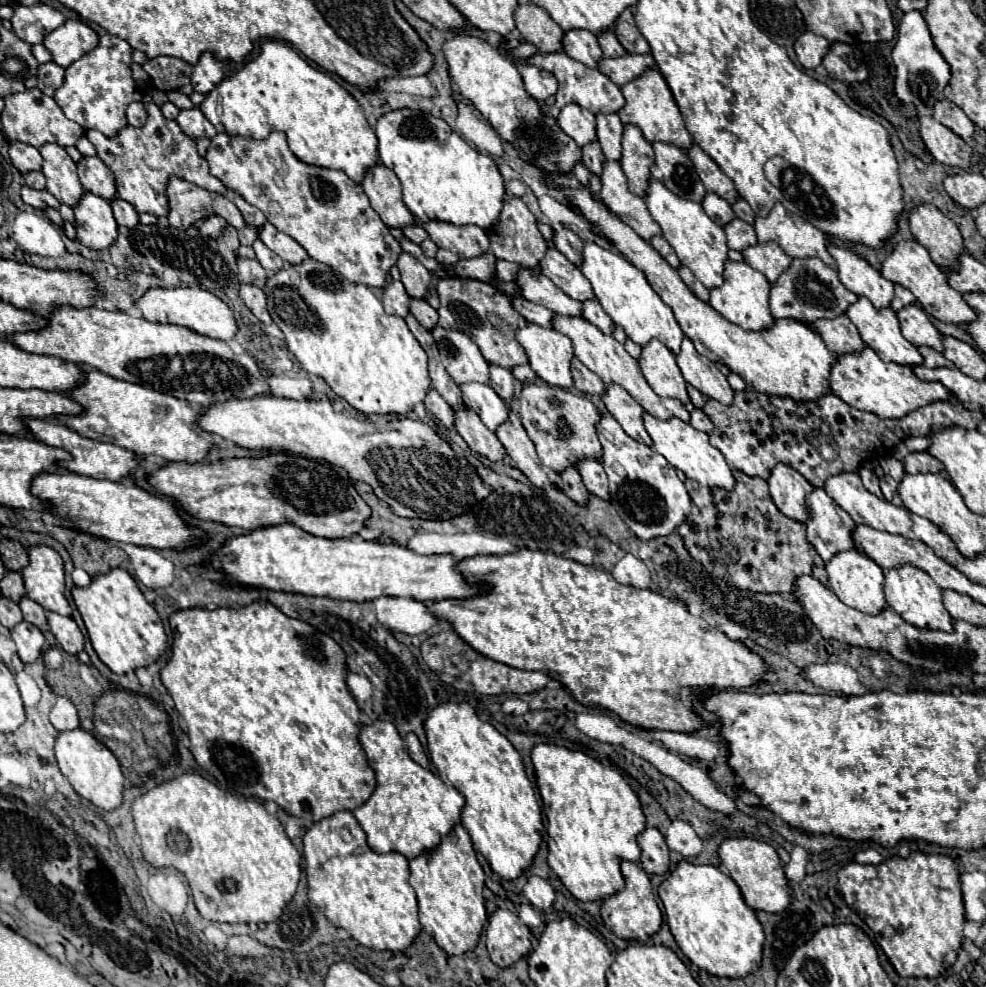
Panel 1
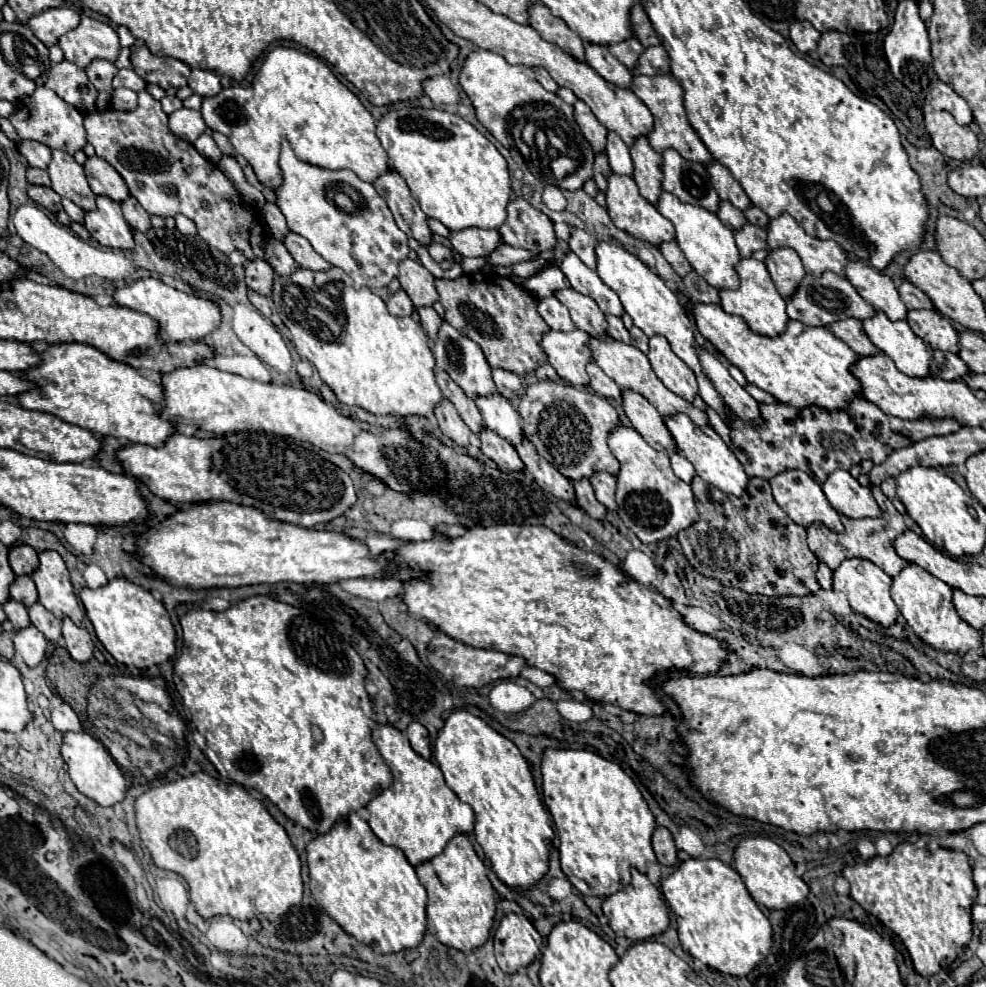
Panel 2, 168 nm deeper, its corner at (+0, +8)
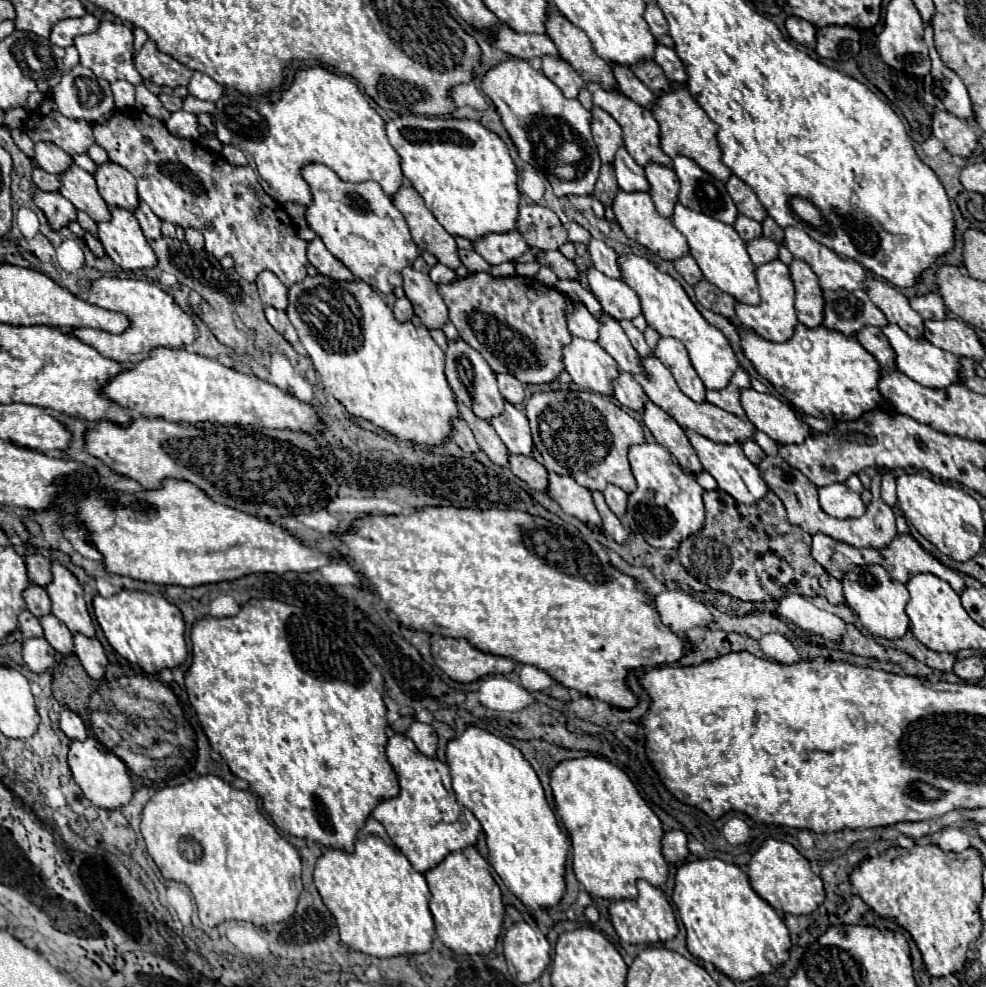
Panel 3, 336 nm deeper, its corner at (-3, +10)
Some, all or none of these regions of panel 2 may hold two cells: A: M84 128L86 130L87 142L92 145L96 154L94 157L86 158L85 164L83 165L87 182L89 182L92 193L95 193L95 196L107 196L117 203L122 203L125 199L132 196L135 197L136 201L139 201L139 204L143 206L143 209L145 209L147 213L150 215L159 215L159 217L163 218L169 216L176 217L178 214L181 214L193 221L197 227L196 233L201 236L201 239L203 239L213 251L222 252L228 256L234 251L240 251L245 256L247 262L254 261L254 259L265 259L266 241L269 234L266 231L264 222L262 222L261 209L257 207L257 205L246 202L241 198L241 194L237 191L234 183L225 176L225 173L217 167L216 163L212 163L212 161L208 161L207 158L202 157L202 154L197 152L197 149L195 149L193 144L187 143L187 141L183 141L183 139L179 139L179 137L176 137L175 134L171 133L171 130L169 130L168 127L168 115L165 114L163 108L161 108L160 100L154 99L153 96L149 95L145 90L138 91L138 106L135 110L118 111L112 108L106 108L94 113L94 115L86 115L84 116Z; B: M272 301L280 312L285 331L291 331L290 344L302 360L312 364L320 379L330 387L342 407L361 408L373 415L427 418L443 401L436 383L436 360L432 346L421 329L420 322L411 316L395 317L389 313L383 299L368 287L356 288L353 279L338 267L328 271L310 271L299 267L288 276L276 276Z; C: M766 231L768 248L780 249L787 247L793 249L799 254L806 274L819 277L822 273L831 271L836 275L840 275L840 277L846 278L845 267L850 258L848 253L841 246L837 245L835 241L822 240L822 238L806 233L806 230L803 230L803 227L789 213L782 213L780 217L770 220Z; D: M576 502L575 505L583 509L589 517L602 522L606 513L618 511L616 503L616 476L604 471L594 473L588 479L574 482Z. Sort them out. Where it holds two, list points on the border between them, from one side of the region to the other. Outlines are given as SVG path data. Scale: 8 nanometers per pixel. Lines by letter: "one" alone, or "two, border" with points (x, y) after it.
A: two, border (96, 155), (103, 158), (124, 180), (130, 195)
B: one
C: one
D: two, border (590, 480), (595, 498), (608, 511)

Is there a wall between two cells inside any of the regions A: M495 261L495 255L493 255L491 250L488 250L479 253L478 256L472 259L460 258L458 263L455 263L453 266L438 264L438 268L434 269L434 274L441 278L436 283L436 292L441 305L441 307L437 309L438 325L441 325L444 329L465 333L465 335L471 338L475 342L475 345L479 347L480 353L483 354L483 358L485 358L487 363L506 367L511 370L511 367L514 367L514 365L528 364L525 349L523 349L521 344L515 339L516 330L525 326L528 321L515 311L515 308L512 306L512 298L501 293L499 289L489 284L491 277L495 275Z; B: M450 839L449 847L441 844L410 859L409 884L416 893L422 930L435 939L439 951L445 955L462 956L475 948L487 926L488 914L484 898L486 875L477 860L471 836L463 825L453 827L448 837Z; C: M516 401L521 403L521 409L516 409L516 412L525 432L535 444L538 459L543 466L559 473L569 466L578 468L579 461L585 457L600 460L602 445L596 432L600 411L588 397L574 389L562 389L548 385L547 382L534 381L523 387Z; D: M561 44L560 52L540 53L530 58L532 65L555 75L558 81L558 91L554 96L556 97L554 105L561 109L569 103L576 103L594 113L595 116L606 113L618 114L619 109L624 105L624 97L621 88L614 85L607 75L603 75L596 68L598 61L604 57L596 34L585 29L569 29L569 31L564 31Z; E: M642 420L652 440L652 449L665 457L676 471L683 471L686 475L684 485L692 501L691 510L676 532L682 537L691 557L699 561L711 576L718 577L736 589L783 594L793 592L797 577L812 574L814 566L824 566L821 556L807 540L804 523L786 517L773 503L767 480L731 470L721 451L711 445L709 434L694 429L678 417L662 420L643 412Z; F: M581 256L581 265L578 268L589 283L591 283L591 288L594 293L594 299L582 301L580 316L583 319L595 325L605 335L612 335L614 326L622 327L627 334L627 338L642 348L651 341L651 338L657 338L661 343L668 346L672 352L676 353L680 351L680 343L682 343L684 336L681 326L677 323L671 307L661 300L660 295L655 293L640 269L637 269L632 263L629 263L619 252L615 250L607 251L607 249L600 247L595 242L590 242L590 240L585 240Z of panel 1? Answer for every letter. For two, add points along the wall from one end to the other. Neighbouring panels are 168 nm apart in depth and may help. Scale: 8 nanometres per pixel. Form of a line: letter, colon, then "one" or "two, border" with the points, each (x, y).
A: two, border (441, 279), (449, 275), (488, 282)
B: one
C: one
D: two, border (561, 51), (592, 68), (596, 68)
E: two, border (732, 470), (735, 482), (734, 486), (729, 489), (701, 485), (694, 479), (686, 478)
F: two, border (593, 299), (600, 305), (614, 325)

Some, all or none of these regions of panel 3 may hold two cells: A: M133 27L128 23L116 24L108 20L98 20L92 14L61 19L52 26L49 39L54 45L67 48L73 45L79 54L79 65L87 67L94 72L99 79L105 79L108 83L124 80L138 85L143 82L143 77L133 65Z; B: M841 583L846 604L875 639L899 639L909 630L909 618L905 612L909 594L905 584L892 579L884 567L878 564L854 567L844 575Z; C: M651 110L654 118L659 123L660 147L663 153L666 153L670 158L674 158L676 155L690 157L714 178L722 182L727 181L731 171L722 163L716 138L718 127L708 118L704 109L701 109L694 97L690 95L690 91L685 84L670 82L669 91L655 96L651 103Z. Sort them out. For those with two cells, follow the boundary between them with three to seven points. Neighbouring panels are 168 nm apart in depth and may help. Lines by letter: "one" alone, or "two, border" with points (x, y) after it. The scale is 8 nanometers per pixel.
A: two, border (99, 20), (94, 30), (79, 34), (72, 41), (73, 44)
B: one
C: one

